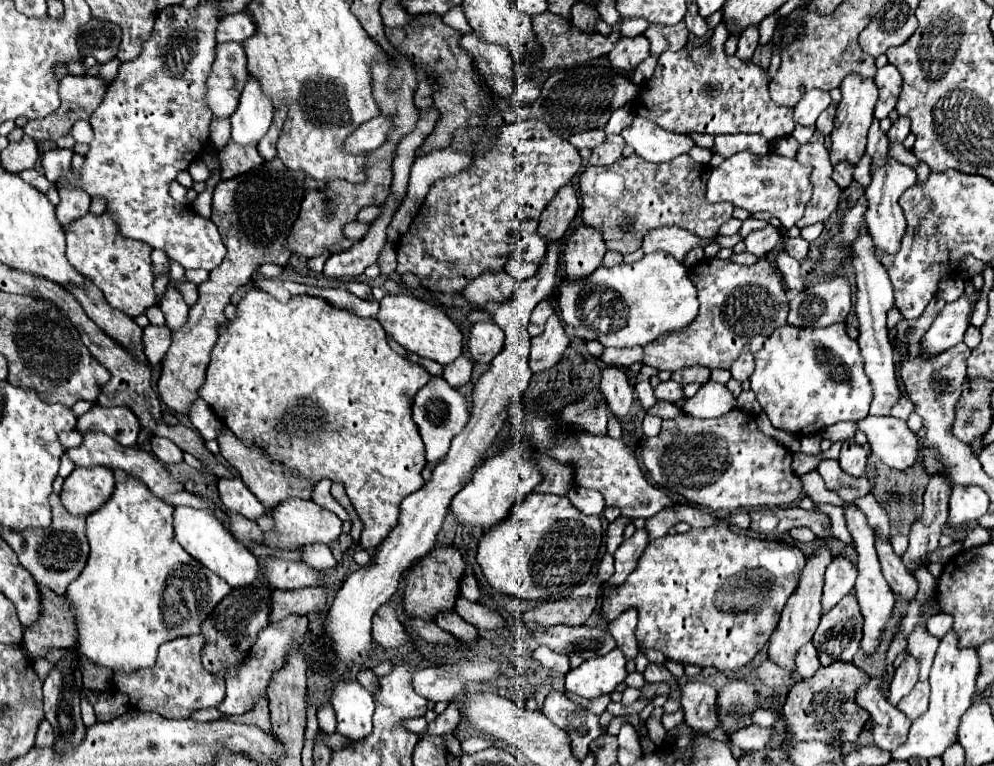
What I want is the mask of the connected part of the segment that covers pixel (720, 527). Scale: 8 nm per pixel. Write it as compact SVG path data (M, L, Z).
M719 520L713 526L701 530L689 530L685 534L667 534L649 542L637 568L619 586L605 586L599 616L609 624L625 610L635 608L639 622L635 628L637 646L661 650L669 660L683 666L715 666L721 672L737 670L749 664L755 654L769 642L779 614L789 596L799 586L799 574L807 556L793 544L781 540L757 540L745 534L733 532L727 522Z

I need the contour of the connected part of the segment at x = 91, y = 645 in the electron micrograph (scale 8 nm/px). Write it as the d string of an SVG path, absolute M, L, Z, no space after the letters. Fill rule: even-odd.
M129 476L125 482L119 482L111 494L111 498L103 504L103 508L95 510L93 514L87 516L87 538L89 538L89 546L91 546L91 554L89 554L89 562L85 566L85 570L81 572L81 576L67 588L67 600L73 602L75 606L75 614L77 614L77 628L79 628L79 644L77 648L67 650L64 648L52 649L45 654L45 658L49 662L55 662L60 660L61 656L64 656L68 651L73 652L77 658L79 658L79 668L83 671L82 659L83 657L91 658L95 664L103 664L103 666L109 666L113 672L119 672L119 670L125 670L125 672L133 672L133 670L139 670L139 668L147 668L147 666L153 666L155 660L157 660L157 650L163 642L167 640L175 640L175 638L181 638L181 636L191 636L191 634L199 634L199 626L201 622L209 616L209 612L231 592L229 584L225 580L221 580L219 576L215 576L211 570L207 570L201 562L197 562L191 554L187 554L181 544L175 540L175 534L173 534L173 506L165 504L161 498L157 498L155 494L151 494L147 490L147 486L143 482L139 482L137 478Z

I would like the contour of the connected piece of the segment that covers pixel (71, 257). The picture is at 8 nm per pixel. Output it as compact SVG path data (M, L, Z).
M89 212L85 218L77 218L73 224L63 226L63 230L67 236L67 260L79 274L93 280L113 308L135 318L149 306L155 306L157 294L153 290L151 246L133 238L123 238L111 212L103 212L99 216Z

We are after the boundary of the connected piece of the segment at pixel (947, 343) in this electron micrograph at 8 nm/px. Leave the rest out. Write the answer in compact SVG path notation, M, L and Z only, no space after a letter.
M963 292L963 296L955 302L945 304L945 308L937 314L931 328L921 340L921 354L935 356L963 340L963 334L969 326L969 312L973 308L971 298Z

